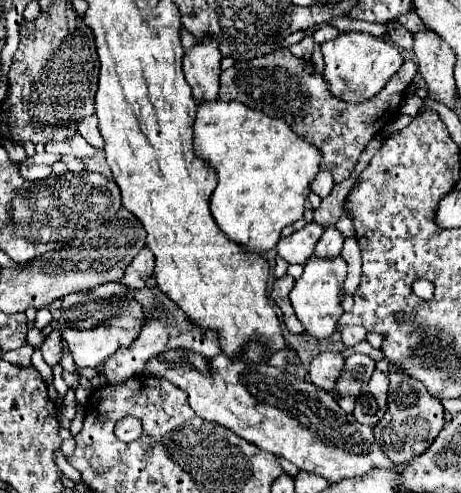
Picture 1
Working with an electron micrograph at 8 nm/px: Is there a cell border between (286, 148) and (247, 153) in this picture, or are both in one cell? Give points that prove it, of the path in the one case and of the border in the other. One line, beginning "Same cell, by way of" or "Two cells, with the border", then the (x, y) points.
Same cell, by way of (265, 158)

